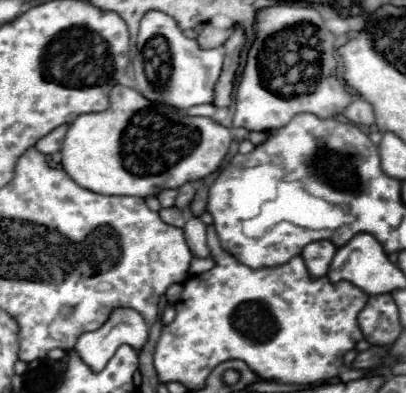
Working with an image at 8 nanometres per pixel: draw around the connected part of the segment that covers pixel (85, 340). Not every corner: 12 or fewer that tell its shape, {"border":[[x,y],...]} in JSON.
{"border":[[117,308],[101,328],[81,334],[75,350],[99,372],[121,344],[141,350],[147,324]]}

